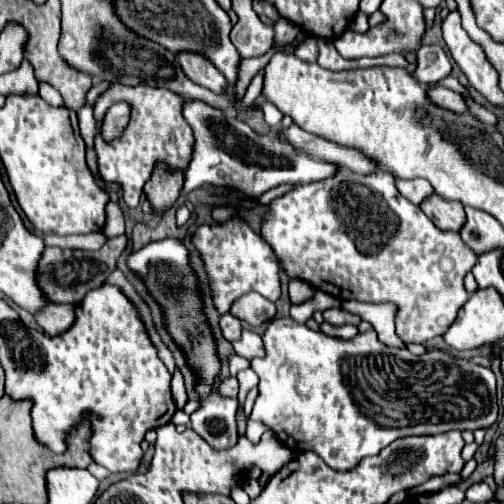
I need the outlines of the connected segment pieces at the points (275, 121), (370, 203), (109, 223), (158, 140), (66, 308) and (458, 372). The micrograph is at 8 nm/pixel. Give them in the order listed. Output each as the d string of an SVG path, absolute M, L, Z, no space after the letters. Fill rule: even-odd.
M269 101L263 105L263 113L265 113L265 123L269 127L277 127L281 123L281 119L283 119L283 113L275 105L271 105Z
M339 171L337 175L333 175L329 179L315 181L311 185L299 185L299 187L287 191L283 197L273 199L267 207L267 211L263 213L261 237L269 243L269 247L273 249L275 257L279 259L279 263L281 263L281 267L289 279L305 281L311 287L321 289L321 291L325 291L325 293L329 293L341 301L347 301L347 299L361 301L363 299L367 303L393 303L397 307L395 331L397 331L399 339L405 343L425 343L425 341L439 337L447 331L447 327L455 321L457 311L465 305L465 301L469 297L469 293L463 287L463 279L477 261L477 255L471 253L471 249L467 249L467 245L463 247L463 241L459 241L459 233L439 229L417 205L411 205L405 197L399 197L399 193L395 189L395 179L391 177L391 173L385 173L385 171L373 171L369 175L361 175L361 173L353 173L353 171Z
M115 201L107 203L107 221L105 221L105 229L103 233L107 237L115 237L125 233L125 221L123 221L123 211Z
M113 83L107 91L99 95L99 99L93 105L93 113L97 119L97 135L95 135L95 153L97 153L97 165L99 175L105 183L117 183L123 193L123 201L129 207L135 207L139 203L143 185L149 181L153 169L159 163L165 163L169 171L185 171L193 157L193 131L189 123L183 117L183 103L185 99L177 93L171 93L165 87L153 89L147 85L137 87L125 87L119 83ZM125 101L131 107L129 123L123 129L123 133L111 141L103 139L101 127L105 113L113 103Z
M47 305L35 315L35 323L47 335L59 335L71 327L75 319L75 305Z
M275 317L263 333L263 343L267 355L251 361L251 369L259 377L259 395L251 417L263 421L271 431L277 431L279 441L287 447L289 439L293 439L297 451L317 453L335 471L351 471L363 457L377 455L399 437L437 435L453 429L487 429L497 419L493 371L437 349L429 349L425 355L393 349L379 343L373 329L359 333L349 341L339 341L321 331L311 331L291 317Z

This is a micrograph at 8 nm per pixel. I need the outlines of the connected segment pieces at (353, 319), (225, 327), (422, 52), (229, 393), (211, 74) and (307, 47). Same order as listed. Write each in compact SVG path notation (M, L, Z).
M327 309L327 311L323 311L323 317L331 325L345 325L345 323L357 325L361 321L361 317L349 313L349 311L343 311L343 309Z
M225 313L221 315L219 319L219 329L221 329L221 335L227 339L227 341L237 341L241 337L241 321L237 317L233 317L231 313Z
M421 45L417 51L417 63L413 77L421 85L431 85L445 79L451 73L451 61L439 45Z
M227 377L227 379L221 379L219 387L217 387L217 393L221 397L237 397L237 391L239 391L239 383L235 377Z
M179 51L177 61L191 81L211 89L213 93L223 93L223 85L227 85L227 79L205 55L193 51Z
M315 37L307 39L303 45L299 45L295 49L295 55L299 55L301 59L307 59L307 61L315 61L317 59L317 39Z

